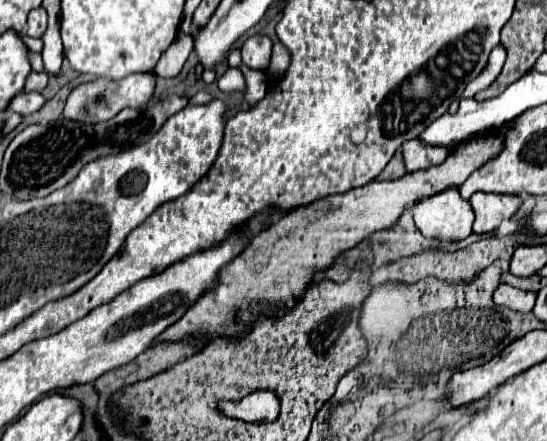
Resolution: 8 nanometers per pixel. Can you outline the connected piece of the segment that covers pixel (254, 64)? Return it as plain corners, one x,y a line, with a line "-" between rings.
255,34
245,40
245,44
241,46
241,54
243,54
245,66
265,70
269,64
269,56
271,56
271,40
267,36

